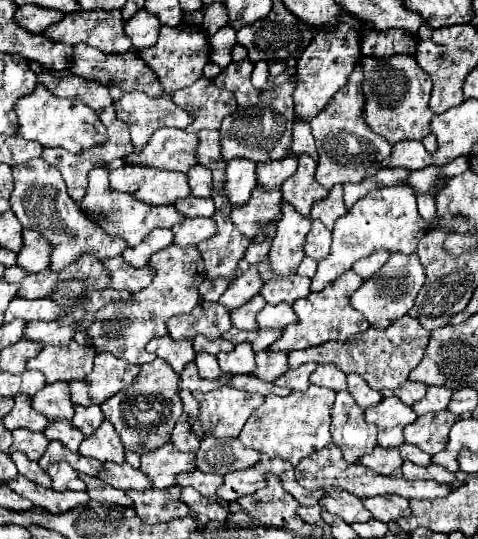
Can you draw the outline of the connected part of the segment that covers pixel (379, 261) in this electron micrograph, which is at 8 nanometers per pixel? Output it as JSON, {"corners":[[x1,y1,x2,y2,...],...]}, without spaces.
{"corners":[[379,251,375,255,369,255,367,259,359,259,355,265,353,265,353,271,357,275,361,275,363,279,371,279,371,275,379,273,379,269,383,267,383,263,389,259,391,251]]}

